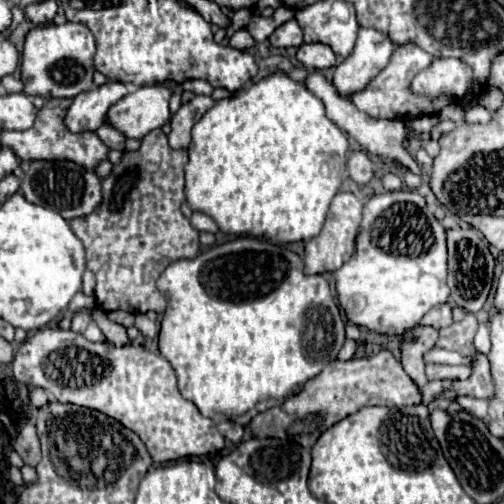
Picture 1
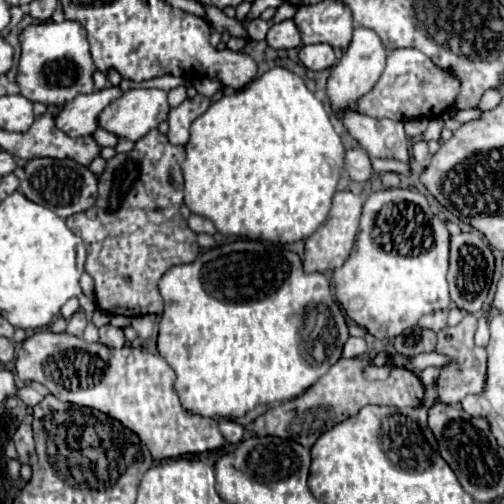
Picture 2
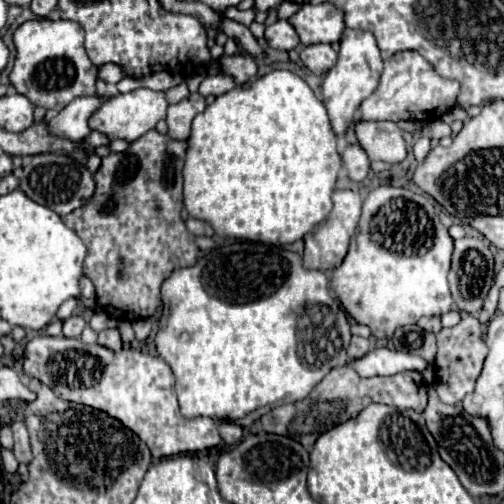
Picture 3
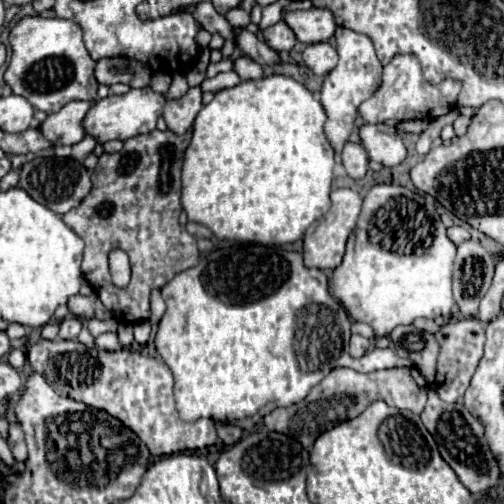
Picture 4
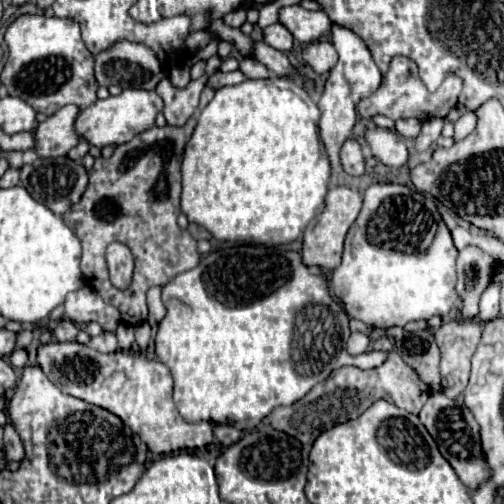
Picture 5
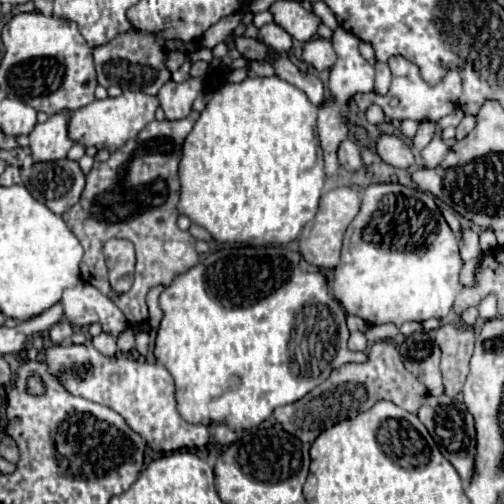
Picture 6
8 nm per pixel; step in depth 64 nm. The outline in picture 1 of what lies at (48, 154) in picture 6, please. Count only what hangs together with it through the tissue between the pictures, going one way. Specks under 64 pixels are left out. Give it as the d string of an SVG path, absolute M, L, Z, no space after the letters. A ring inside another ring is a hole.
M106 82L88 92L80 92L66 114L66 126L72 132L98 130L106 122L106 112L128 94L124 82Z

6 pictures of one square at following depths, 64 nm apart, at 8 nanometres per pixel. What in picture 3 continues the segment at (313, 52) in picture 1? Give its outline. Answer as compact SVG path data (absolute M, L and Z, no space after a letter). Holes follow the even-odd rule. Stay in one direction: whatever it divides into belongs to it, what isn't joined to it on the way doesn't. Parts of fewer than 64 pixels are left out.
M312 44L300 52L304 66L308 66L314 74L326 74L336 64L336 52L330 44Z

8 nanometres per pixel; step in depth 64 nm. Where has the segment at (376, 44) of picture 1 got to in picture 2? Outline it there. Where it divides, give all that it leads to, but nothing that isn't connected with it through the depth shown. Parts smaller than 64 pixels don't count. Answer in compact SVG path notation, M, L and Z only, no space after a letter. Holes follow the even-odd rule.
M356 28L348 50L342 54L342 60L332 68L332 72L328 76L326 92L328 92L328 98L332 102L332 108L334 110L348 108L358 98L362 98L366 92L370 92L384 70L386 56L388 56L388 52L384 48L384 42L376 36L376 32L372 32L370 28Z

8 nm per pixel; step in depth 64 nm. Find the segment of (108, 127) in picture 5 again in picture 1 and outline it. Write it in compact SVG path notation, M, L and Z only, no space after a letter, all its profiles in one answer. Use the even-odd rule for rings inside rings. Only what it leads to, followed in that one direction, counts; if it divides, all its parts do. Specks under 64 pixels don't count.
M142 86L118 100L106 116L114 128L128 138L142 140L148 132L162 128L170 120L168 100L172 90L166 86Z

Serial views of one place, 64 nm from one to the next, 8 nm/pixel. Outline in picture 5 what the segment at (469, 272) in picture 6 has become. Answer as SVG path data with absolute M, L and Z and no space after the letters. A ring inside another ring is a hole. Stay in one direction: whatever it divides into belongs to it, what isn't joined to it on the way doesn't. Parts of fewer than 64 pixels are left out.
M470 244L458 252L456 272L458 272L456 292L462 302L460 312L466 320L472 320L478 316L480 296L492 282L494 260L484 250Z

